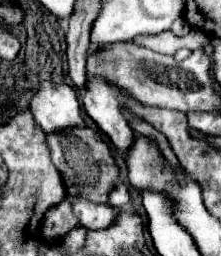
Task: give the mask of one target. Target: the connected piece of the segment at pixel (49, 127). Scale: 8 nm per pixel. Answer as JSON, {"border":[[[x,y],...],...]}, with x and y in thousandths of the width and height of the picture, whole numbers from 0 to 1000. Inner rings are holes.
{"border":[[[190,316],[154,355],[136,434],[208,520],[271,520],[380,488],[353,371],[317,332]]]}

